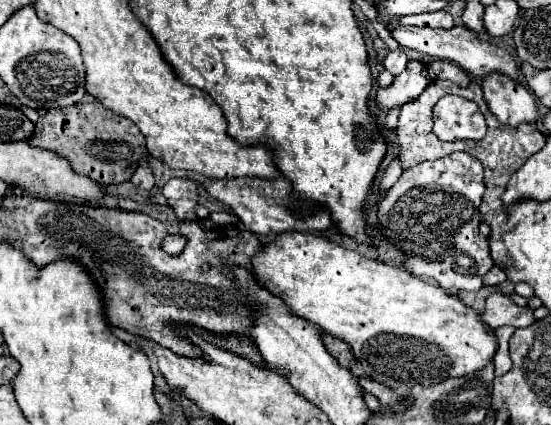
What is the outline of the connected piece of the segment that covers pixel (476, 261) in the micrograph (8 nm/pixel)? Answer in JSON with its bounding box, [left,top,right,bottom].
[380,153,494,291]

